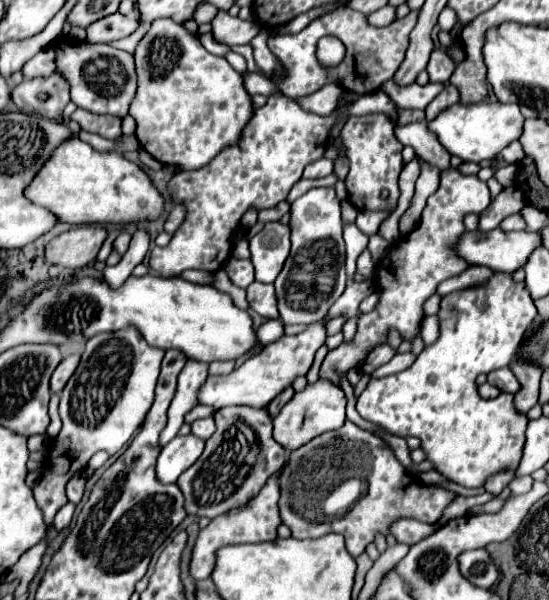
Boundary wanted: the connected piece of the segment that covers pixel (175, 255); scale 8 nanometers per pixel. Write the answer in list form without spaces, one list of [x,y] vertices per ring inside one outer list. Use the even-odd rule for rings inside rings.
[[[381,90],[365,94],[347,106],[335,108],[331,116],[307,114],[297,106],[295,100],[289,100],[281,94],[271,96],[263,108],[253,112],[237,144],[223,148],[207,166],[173,176],[169,190],[175,202],[183,202],[187,206],[187,218],[167,246],[155,246],[151,250],[149,266],[163,278],[181,276],[181,272],[191,268],[207,272],[221,270],[231,254],[229,236],[233,228],[239,226],[245,210],[249,206],[259,210],[271,208],[259,212],[259,222],[267,224],[271,220],[281,220],[281,216],[289,210],[285,198],[291,186],[301,178],[307,164],[325,154],[331,130],[345,116],[363,116],[371,112],[383,112],[395,120],[395,106]]]

